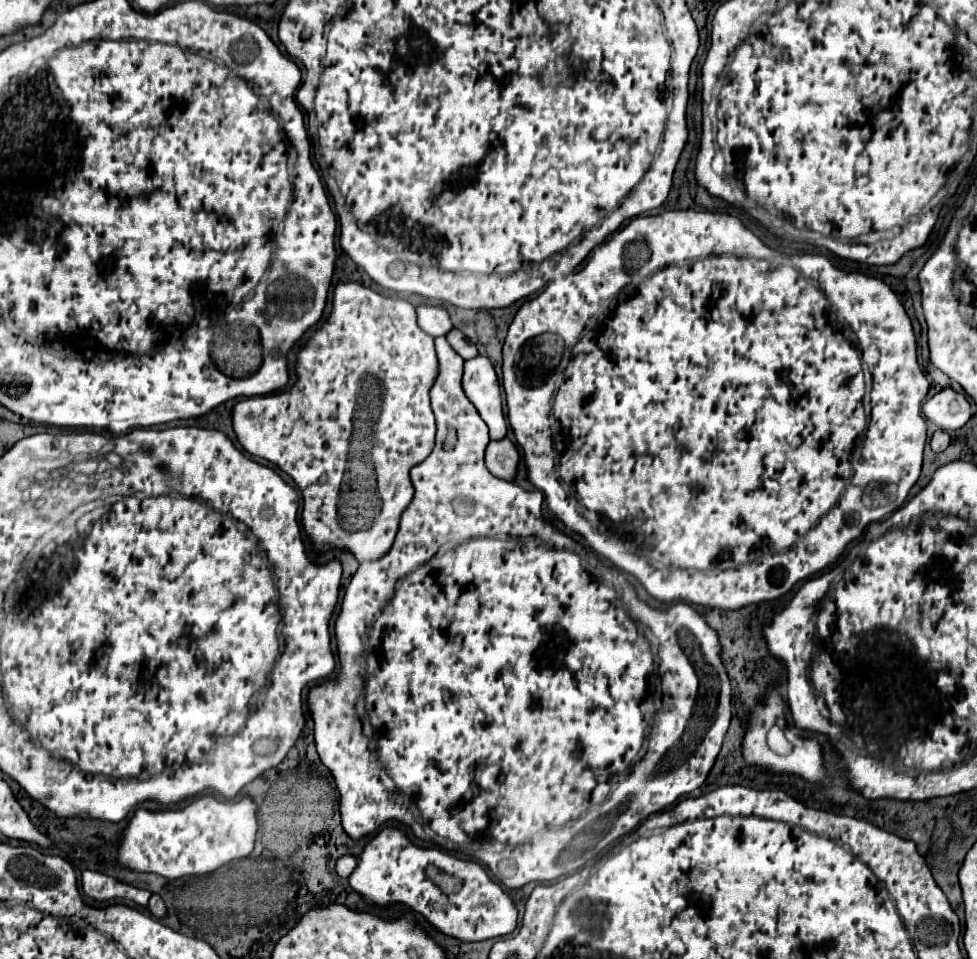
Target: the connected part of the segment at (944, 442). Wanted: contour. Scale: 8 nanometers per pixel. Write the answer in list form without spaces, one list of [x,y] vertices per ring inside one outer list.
[[[937,430],[931,438],[931,450],[933,452],[943,452],[949,446],[949,434],[943,430]]]

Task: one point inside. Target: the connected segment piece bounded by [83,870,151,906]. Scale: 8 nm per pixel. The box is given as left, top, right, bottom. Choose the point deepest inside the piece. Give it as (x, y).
(100, 886)

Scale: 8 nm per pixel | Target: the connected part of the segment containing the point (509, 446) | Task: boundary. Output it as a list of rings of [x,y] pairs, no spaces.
[[[509,438],[491,440],[485,448],[485,466],[503,480],[511,480],[515,476],[519,462],[519,452]]]

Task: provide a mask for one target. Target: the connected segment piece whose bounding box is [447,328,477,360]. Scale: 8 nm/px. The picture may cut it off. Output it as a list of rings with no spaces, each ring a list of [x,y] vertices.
[[[453,328],[449,334],[447,334],[447,342],[451,344],[451,348],[461,356],[461,358],[471,358],[471,356],[477,356],[477,346],[467,340],[457,328]]]

